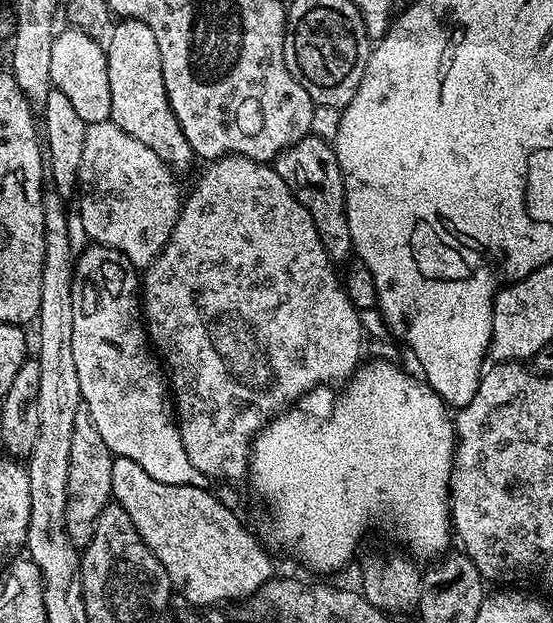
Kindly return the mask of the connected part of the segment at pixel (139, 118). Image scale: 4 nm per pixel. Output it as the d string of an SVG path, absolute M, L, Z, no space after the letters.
M126 17L111 26L107 37L104 54L106 75L110 79L111 121L122 127L126 135L134 135L134 139L146 143L146 147L150 147L150 151L154 151L154 155L172 166L173 170L190 168L194 154L186 135L182 135L182 127L166 95L166 83L162 79L162 55L158 51L154 31L150 31L146 23Z

